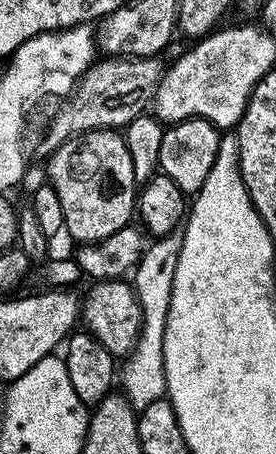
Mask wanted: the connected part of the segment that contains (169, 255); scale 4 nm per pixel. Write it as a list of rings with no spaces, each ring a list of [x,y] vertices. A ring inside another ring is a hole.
[[[179,230],[153,238],[145,246],[142,257],[131,272],[130,282],[142,305],[142,329],[131,355],[122,363],[122,394],[133,407],[139,409],[150,405],[150,401],[165,398],[166,369],[164,368],[164,342],[166,341],[166,317],[170,317],[170,297],[174,285],[174,269],[178,269],[178,253],[182,249],[183,234]]]

